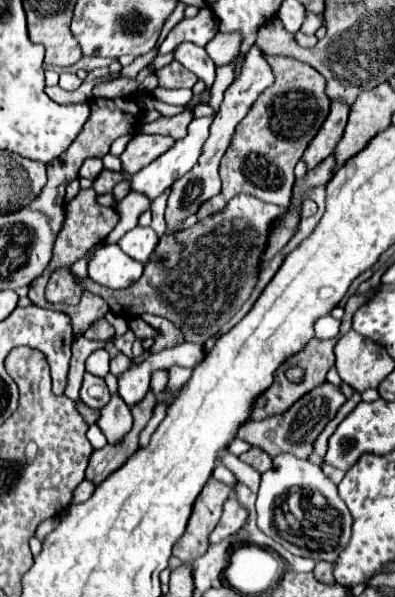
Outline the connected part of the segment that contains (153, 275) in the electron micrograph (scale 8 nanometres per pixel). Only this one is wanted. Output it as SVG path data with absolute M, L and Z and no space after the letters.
M241 193L233 197L223 211L215 213L215 217L201 219L193 227L175 233L177 243L183 245L181 259L175 269L163 267L165 263L159 259L151 259L145 265L141 279L127 289L107 289L103 285L95 285L89 277L75 285L67 269L57 269L47 283L45 297L51 303L77 305L81 299L81 289L89 289L91 293L103 297L109 309L123 319L155 313L171 319L185 333L185 341L203 345L247 301L253 285L257 283L259 255L265 249L269 225L283 211L283 207L269 205Z

